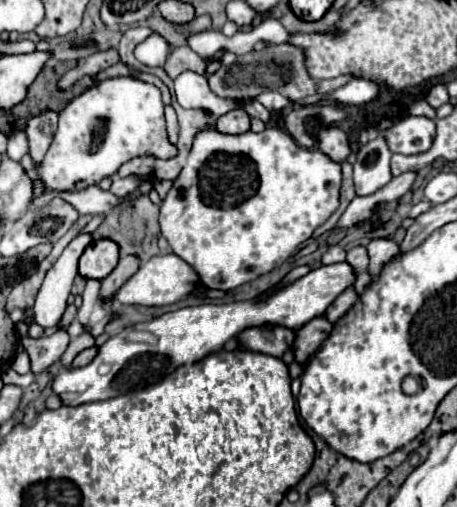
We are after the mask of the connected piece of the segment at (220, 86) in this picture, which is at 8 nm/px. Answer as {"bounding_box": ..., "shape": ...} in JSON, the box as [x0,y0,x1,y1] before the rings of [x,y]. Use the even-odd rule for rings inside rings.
{"bounding_box":[208,43,352,101],"shape":[[[280,43],[280,45],[268,45],[262,51],[250,51],[248,55],[238,57],[232,67],[220,67],[214,75],[208,75],[210,81],[210,89],[224,99],[234,99],[234,101],[250,101],[254,97],[258,97],[264,91],[278,91],[280,95],[296,101],[314,93],[330,93],[342,85],[346,85],[352,77],[350,75],[340,75],[334,79],[312,79],[306,73],[306,65],[304,65],[304,53],[302,49],[290,45],[290,43]]]}

